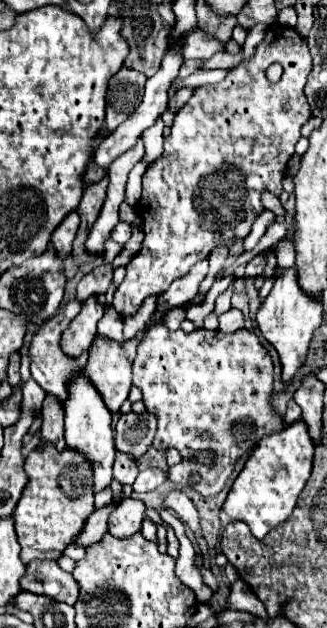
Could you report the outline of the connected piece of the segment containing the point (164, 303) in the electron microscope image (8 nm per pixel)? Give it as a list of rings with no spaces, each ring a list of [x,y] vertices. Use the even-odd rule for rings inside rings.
[[[205,259],[205,261],[199,261],[199,263],[189,271],[189,275],[173,281],[171,287],[169,287],[169,291],[163,293],[163,295],[157,299],[157,309],[155,309],[153,317],[151,317],[151,321],[153,321],[153,323],[163,323],[163,317],[165,317],[171,309],[181,307],[181,305],[185,305],[189,299],[193,299],[193,297],[197,295],[197,291],[199,291],[199,283],[205,279],[207,271],[209,271],[209,261]]]

